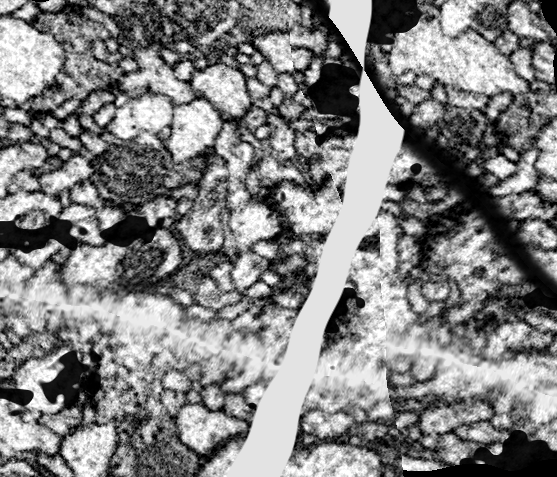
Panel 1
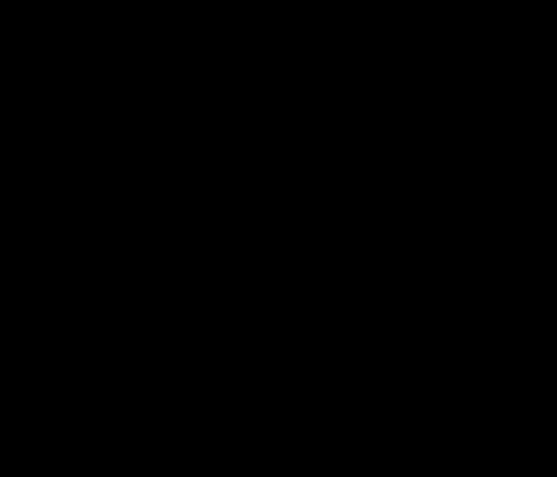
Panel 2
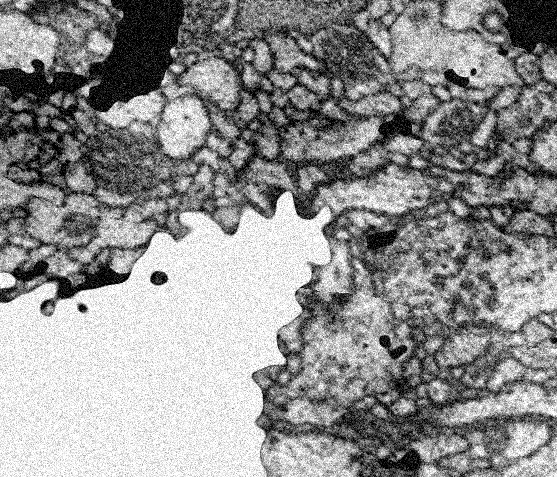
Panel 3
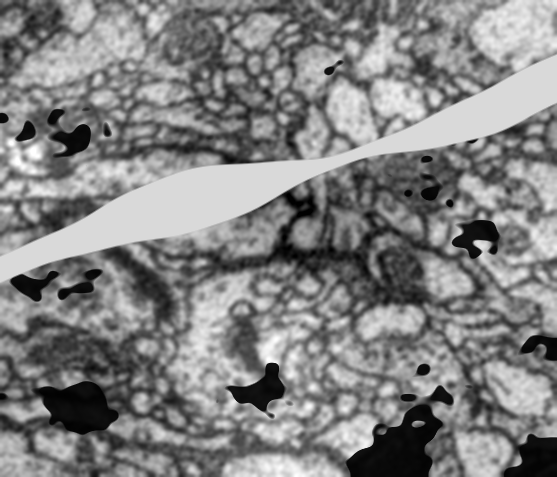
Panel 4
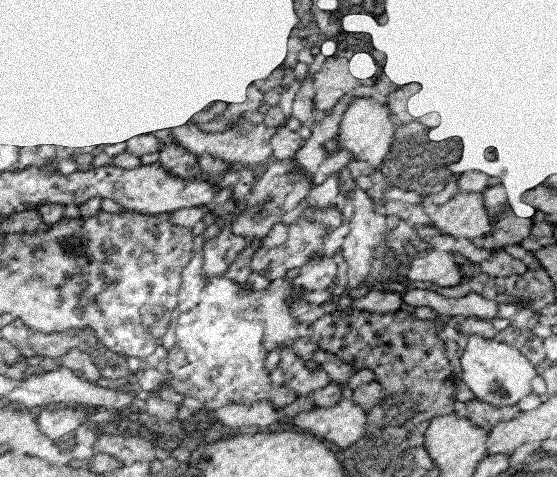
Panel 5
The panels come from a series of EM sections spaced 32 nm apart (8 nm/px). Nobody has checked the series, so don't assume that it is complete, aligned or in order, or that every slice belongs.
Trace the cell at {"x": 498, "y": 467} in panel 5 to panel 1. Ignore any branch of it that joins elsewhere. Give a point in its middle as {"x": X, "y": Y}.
{"x": 57, "y": 466}

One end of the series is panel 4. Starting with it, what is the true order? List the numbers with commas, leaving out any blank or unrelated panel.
4, 1, 3, 5

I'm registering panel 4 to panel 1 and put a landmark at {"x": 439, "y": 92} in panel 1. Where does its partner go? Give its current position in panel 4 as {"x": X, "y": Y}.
{"x": 95, "y": 82}

